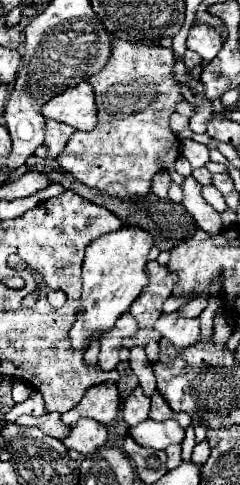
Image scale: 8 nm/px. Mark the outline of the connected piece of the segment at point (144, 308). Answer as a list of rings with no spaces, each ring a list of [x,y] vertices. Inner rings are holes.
[[[158,261],[148,263],[150,283],[142,291],[142,295],[132,303],[130,313],[136,317],[140,329],[134,337],[124,339],[124,347],[146,347],[150,341],[158,341],[160,335],[154,331],[154,321],[162,315],[162,303],[172,295],[172,287],[176,283],[176,273],[168,271]]]

